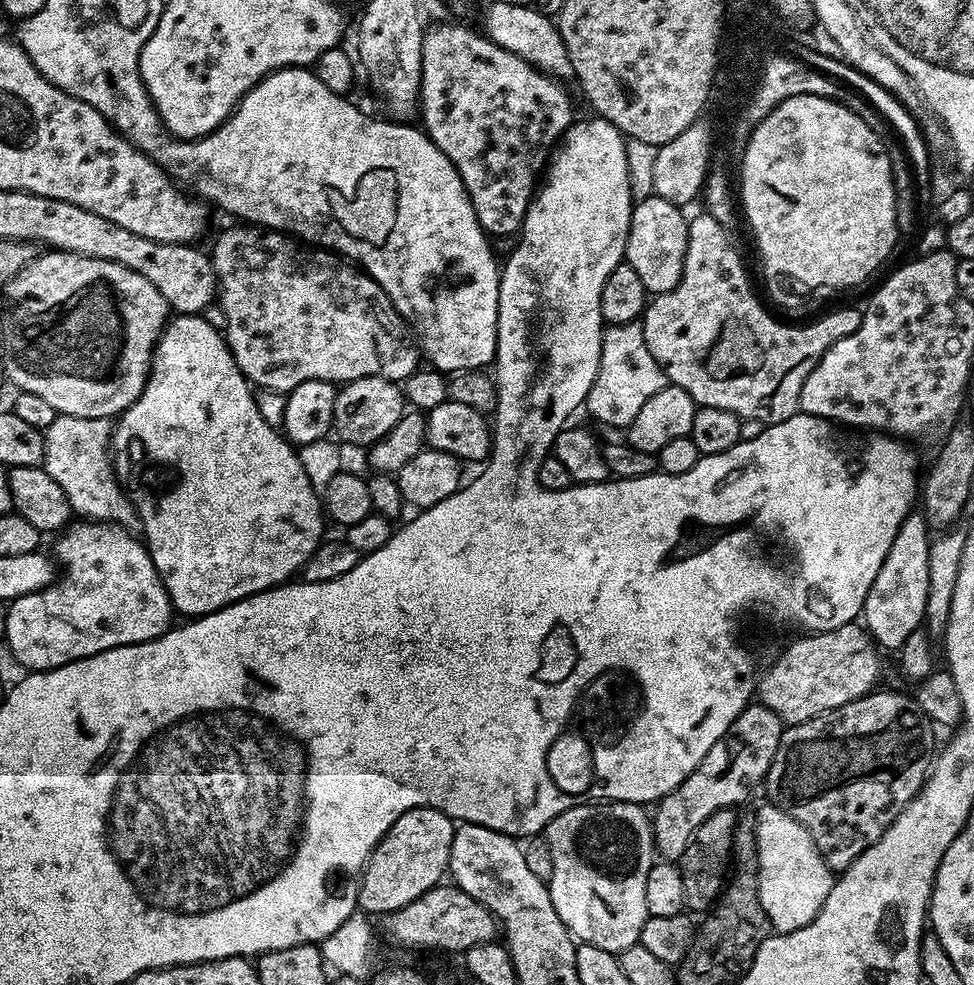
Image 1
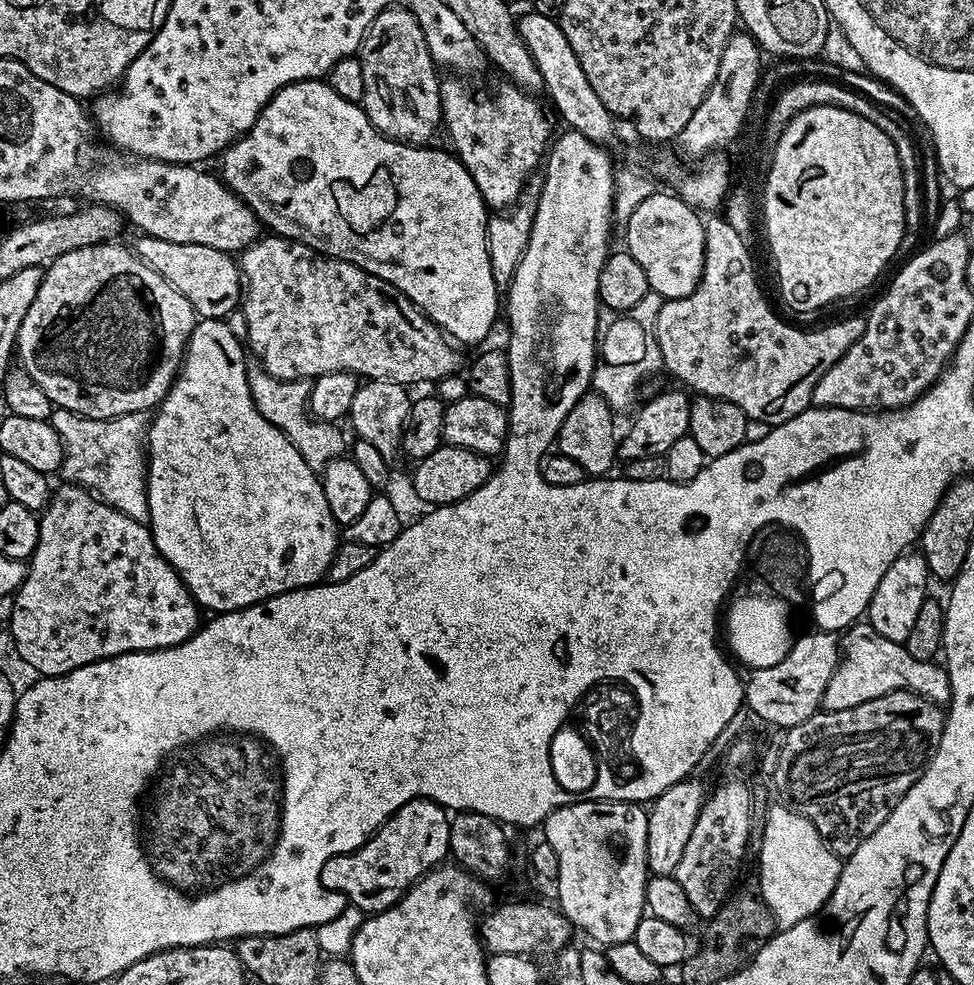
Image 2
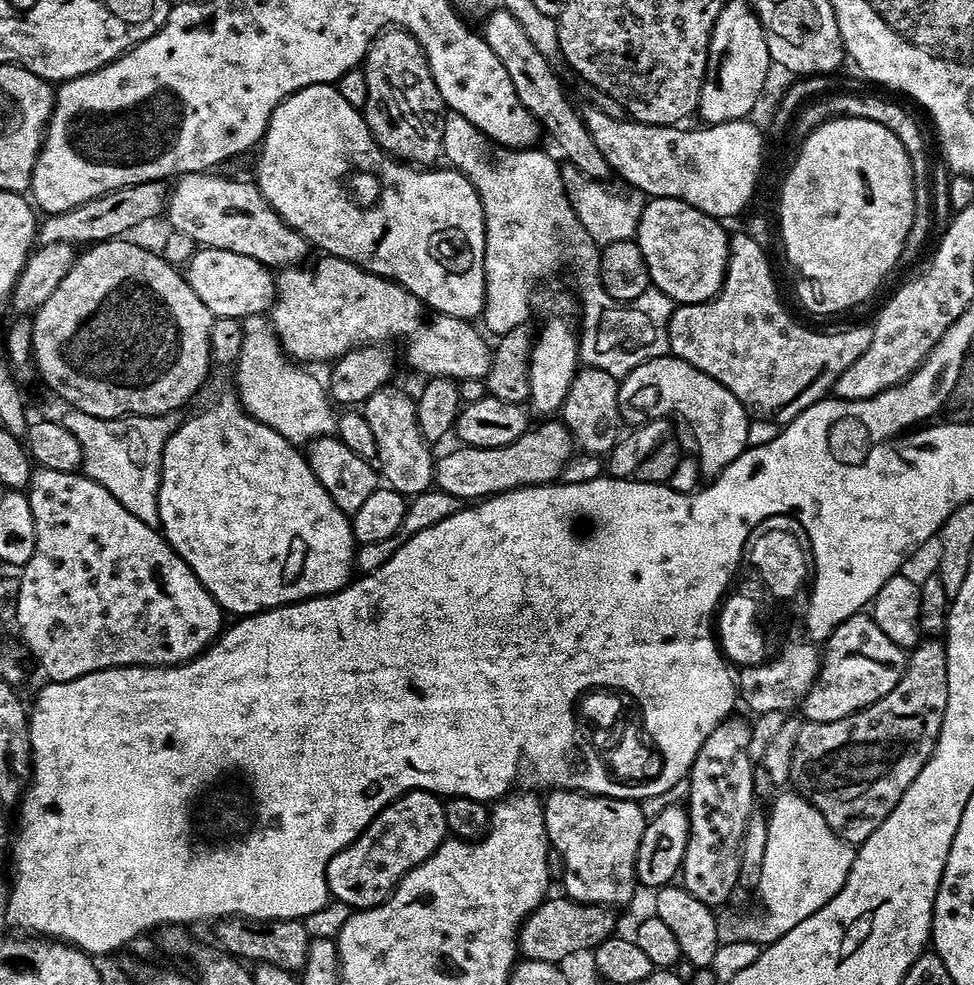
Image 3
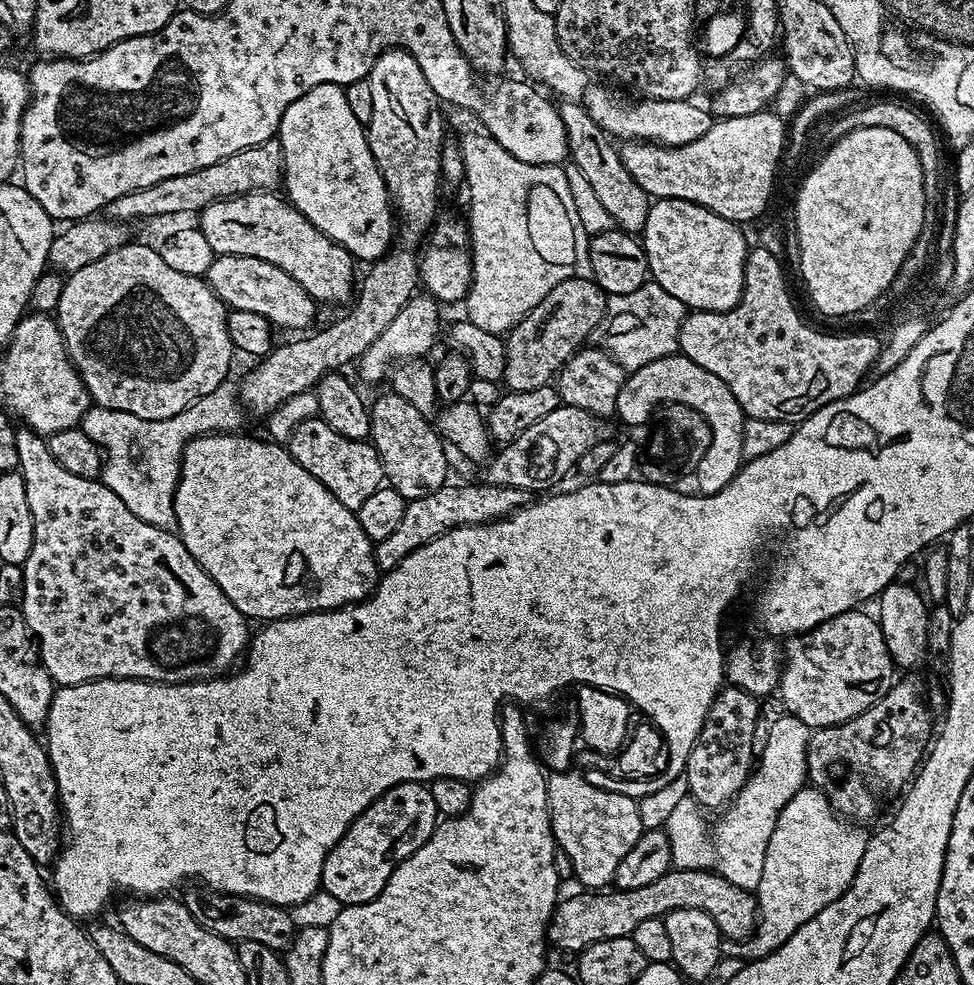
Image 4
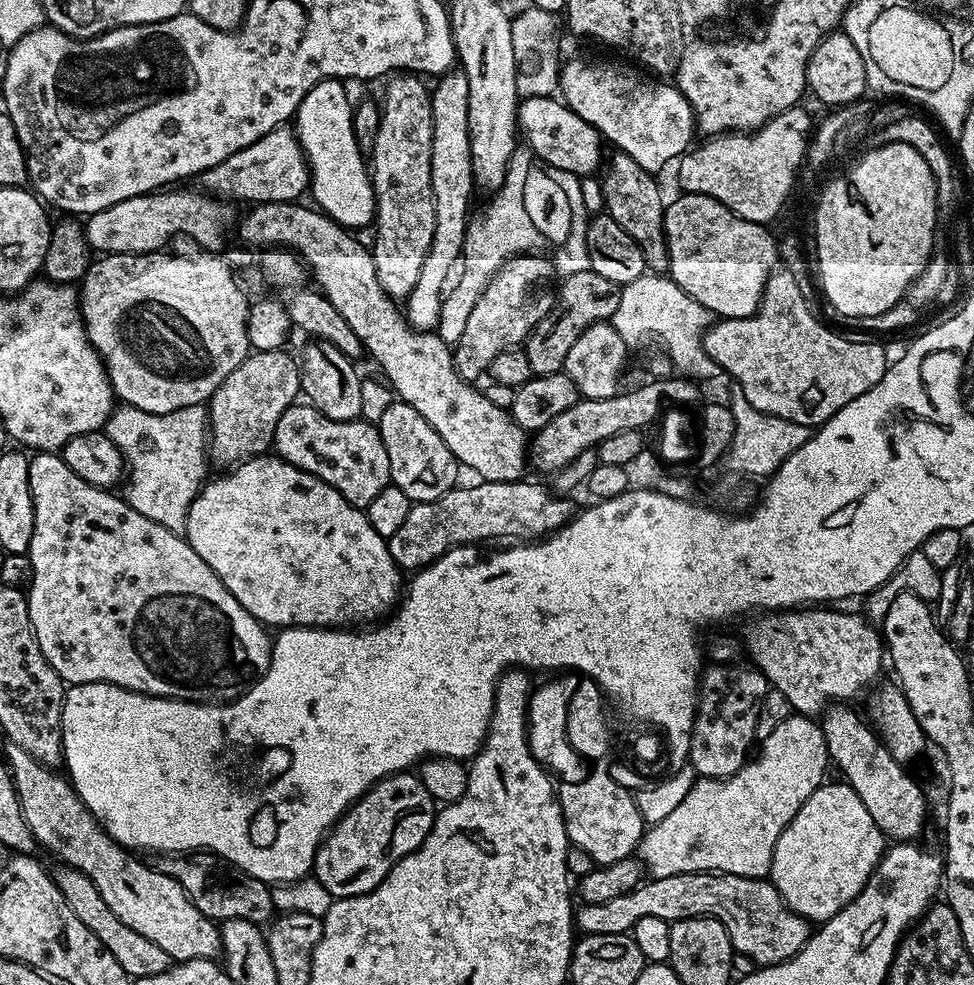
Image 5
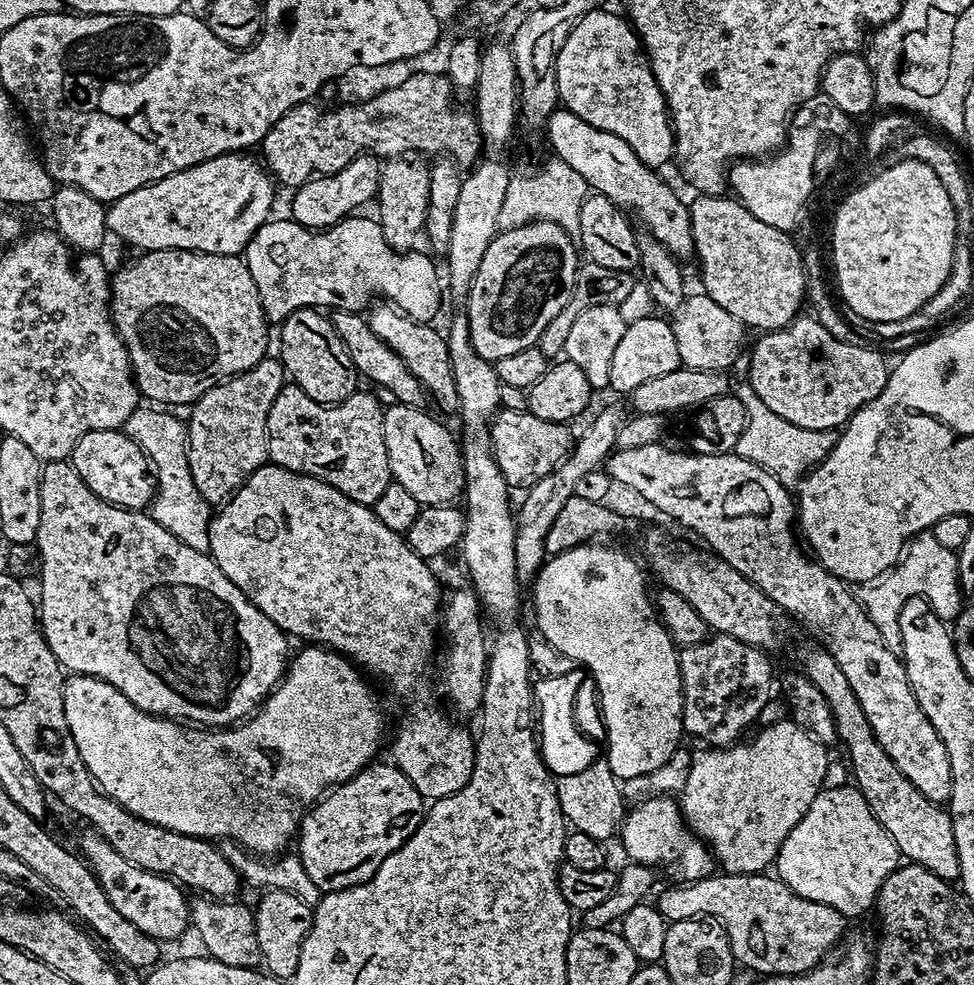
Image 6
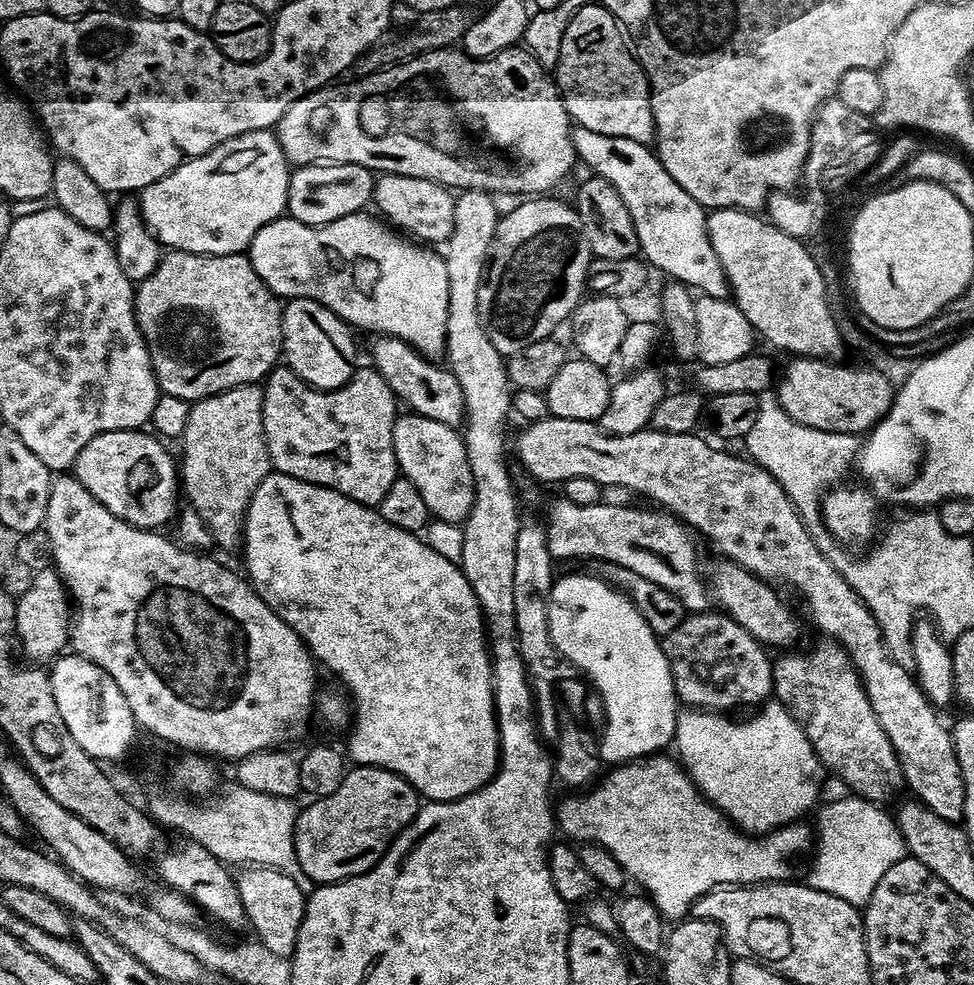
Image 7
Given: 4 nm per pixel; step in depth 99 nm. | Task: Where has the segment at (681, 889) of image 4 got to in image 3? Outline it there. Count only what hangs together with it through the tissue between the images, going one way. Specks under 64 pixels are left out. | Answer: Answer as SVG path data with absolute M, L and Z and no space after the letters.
M563 894L554 896L539 904L520 926L518 952L523 959L560 964L575 952L591 953L617 931L616 916L612 913L615 911L611 907L603 904L580 904Z

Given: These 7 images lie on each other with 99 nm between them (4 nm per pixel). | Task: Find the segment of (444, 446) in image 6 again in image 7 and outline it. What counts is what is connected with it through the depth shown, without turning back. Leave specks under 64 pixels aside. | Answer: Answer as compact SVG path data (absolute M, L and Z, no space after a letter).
M415 414L397 415L394 422L394 454L399 475L418 486L422 502L426 502L429 513L435 519L437 516L448 524L459 525L468 517L476 493L474 474L470 474L464 437L453 425Z

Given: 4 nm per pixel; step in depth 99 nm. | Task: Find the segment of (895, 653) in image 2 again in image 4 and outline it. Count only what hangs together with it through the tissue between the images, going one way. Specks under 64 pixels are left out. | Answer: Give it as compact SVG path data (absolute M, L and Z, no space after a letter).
M864 610L843 612L822 622L814 630L793 635L791 639L789 644L783 645L784 670L780 673L778 697L784 703L783 711L801 719L811 730L844 724L850 718L870 710L870 706L877 704L897 679L898 668L892 662L879 619L875 615L867 616Z

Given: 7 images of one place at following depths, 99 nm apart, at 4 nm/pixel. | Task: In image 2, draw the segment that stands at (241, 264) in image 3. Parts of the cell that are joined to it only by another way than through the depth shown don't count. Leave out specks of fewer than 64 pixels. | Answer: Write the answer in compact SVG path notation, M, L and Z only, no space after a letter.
M143 234L130 244L136 257L146 266L158 270L186 302L195 310L197 317L219 320L237 311L242 304L242 277L239 263L229 253L214 250L214 246L198 246L182 242L166 242L166 238L154 238Z

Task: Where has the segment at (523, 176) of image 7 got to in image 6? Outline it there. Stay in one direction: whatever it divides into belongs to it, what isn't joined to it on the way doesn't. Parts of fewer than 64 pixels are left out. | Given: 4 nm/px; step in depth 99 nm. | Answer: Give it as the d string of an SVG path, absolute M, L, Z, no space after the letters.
M420 73L414 74L400 86L388 89L361 104L341 103L338 108L332 108L329 112L315 108L315 103L312 102L299 104L286 110L286 114L282 114L282 118L278 118L274 126L270 126L270 130L260 141L259 151L264 151L262 163L273 181L277 185L285 184L289 190L302 187L312 177L338 172L356 156L364 153L371 153L379 158L404 158L409 154L425 152L428 156L436 156L432 158L451 158L460 166L475 165L482 156L480 128L476 125L475 115L469 109L467 112L464 108L455 108L452 105L452 92L454 93L454 84L447 75Z

